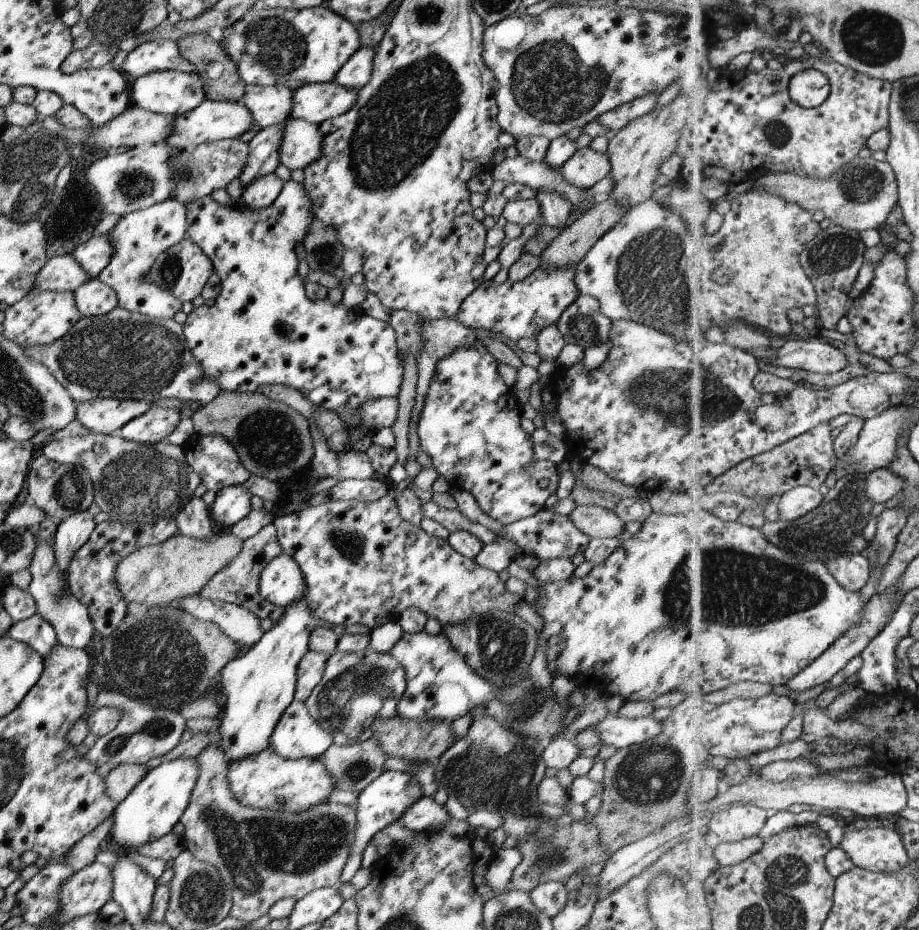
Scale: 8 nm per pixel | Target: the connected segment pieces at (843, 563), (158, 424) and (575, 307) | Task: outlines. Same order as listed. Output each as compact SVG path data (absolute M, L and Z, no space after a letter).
M849 554L839 556L827 562L828 570L847 590L860 592L869 585L872 575L870 560L865 554Z
M150 407L141 416L123 424L114 434L138 444L156 444L175 430L179 420L176 409Z
M579 295L575 302L571 302L568 308L563 310L559 320L557 320L557 330L563 336L565 344L578 345L583 350L589 346L594 346L605 341L609 341L609 330L611 320L601 314L599 304L591 296Z

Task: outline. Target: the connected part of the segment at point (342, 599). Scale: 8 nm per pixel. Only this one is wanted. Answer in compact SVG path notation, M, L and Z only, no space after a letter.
M392 492L371 502L327 500L274 518L275 536L282 553L293 558L303 574L305 600L311 614L328 624L359 624L370 631L385 623L397 623L405 608L417 608L426 619L435 618L440 626L461 624L473 614L487 610L512 613L513 606L522 601L517 594L505 589L498 574L481 568L474 560L459 555L443 538L426 534L399 516Z

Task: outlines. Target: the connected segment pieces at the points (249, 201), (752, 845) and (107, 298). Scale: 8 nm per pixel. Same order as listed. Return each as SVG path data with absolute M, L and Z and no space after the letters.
M270 173L251 180L247 188L242 188L243 193L240 200L248 209L261 210L261 208L267 208L277 198L282 187L283 182L275 174Z
M753 836L740 842L713 843L712 855L718 860L720 866L737 865L752 858L765 846L765 840L761 836Z
M97 278L77 286L72 296L80 317L102 316L117 307L115 292Z

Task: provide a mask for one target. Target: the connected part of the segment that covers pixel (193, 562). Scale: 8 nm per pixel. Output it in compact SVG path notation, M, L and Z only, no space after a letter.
M228 530L215 531L209 540L195 540L177 533L164 542L143 546L123 558L115 568L115 586L127 605L137 603L165 608L185 596L200 593L209 578L239 554L241 546L242 541Z

